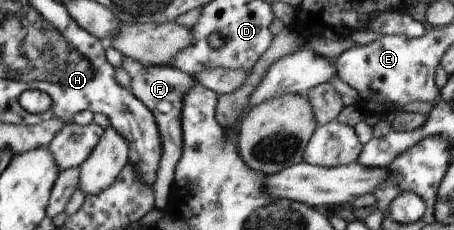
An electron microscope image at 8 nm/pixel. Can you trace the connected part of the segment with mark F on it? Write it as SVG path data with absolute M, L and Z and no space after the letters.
M123 57L120 68L130 78L129 91L148 108L159 126L159 136L161 139L162 153L159 161L159 168L156 172L156 179L150 188L154 197L154 208L163 210L168 203L169 195L174 190L174 168L179 160L182 147L182 134L180 125L180 110L183 97L190 91L196 83L193 76L186 75L180 70L169 65L163 66L141 66L133 59Z

